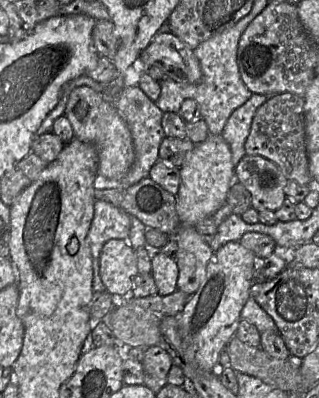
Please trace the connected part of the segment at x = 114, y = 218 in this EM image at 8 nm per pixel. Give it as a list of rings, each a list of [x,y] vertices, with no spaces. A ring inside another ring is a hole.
[[[97,200],[94,217],[87,235],[93,258],[93,290],[107,291],[100,275],[100,255],[104,244],[111,239],[128,240],[131,229],[131,216],[111,203]]]

